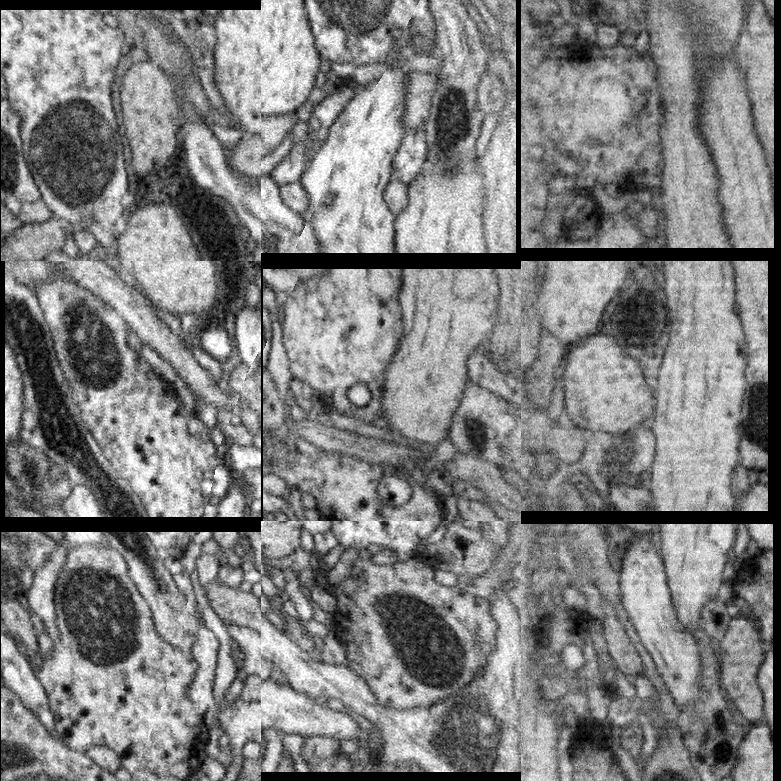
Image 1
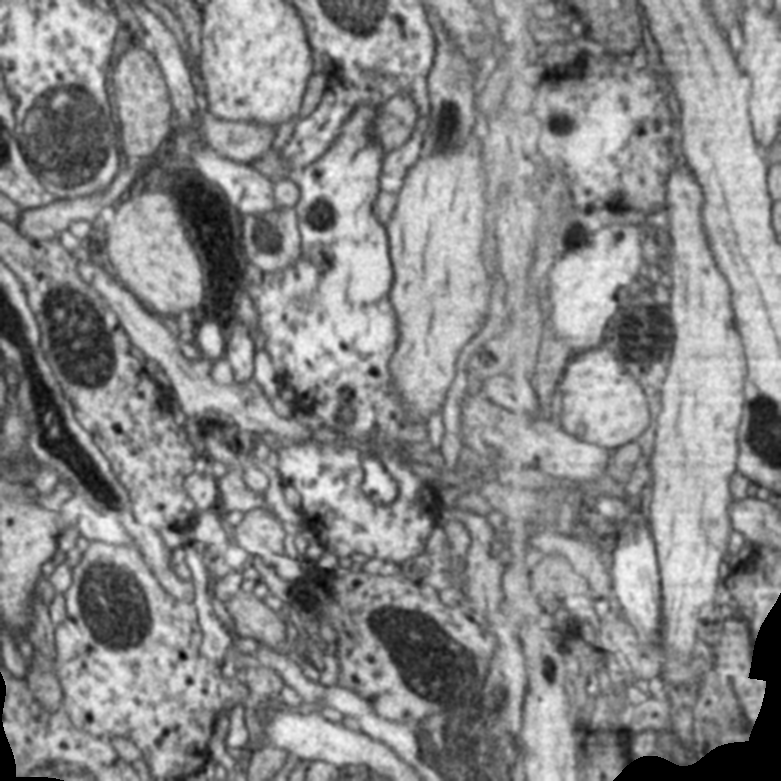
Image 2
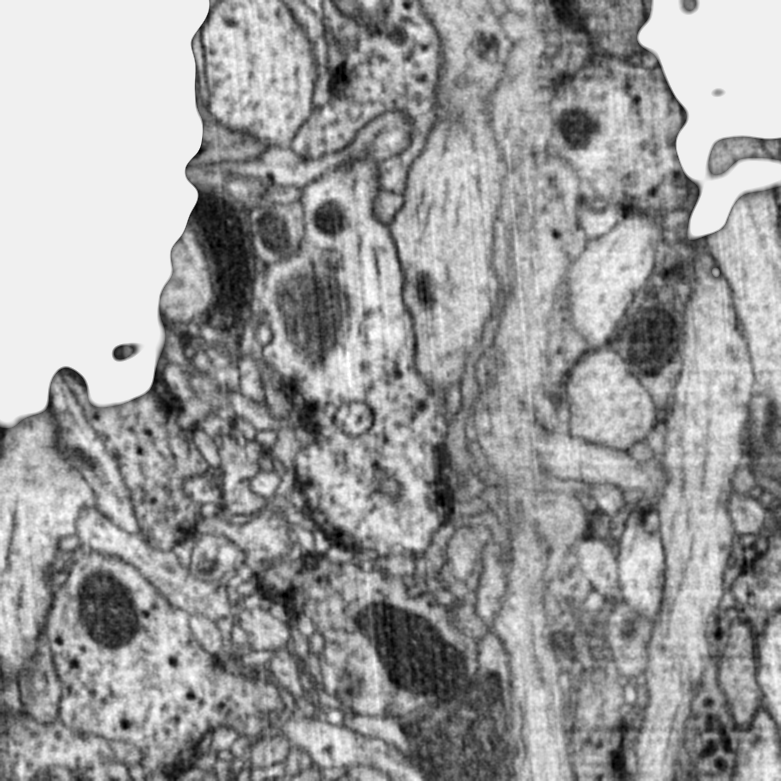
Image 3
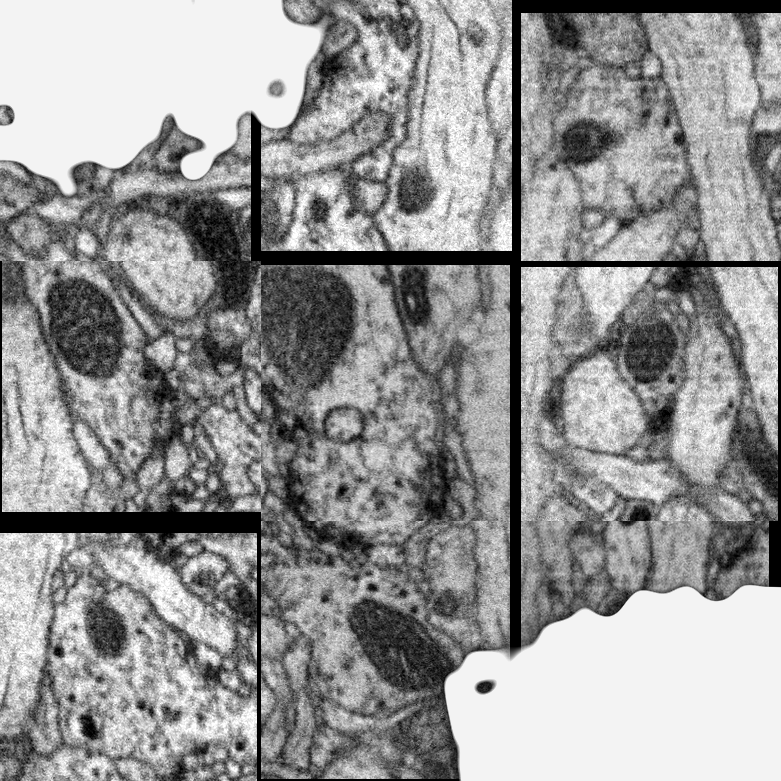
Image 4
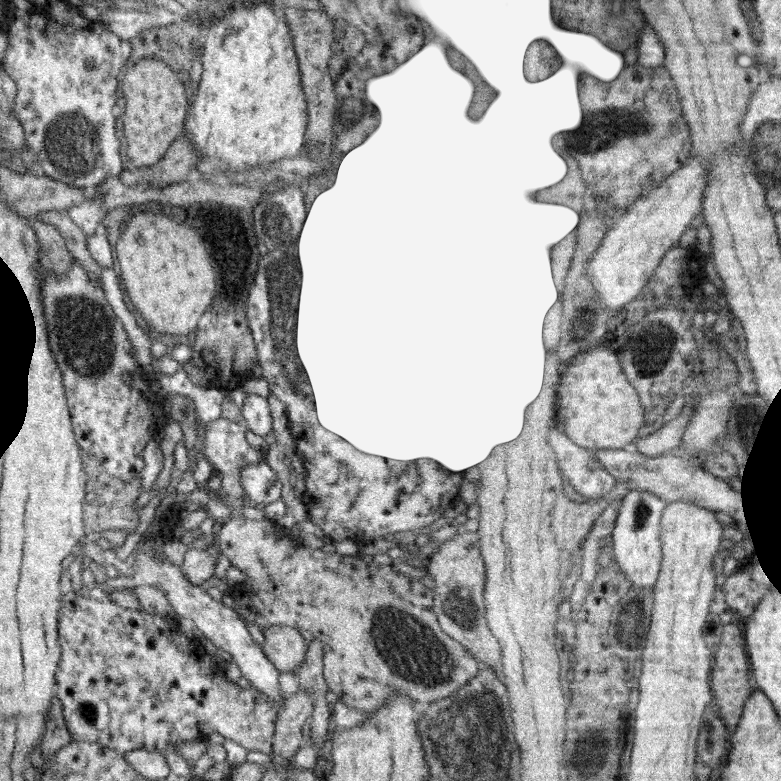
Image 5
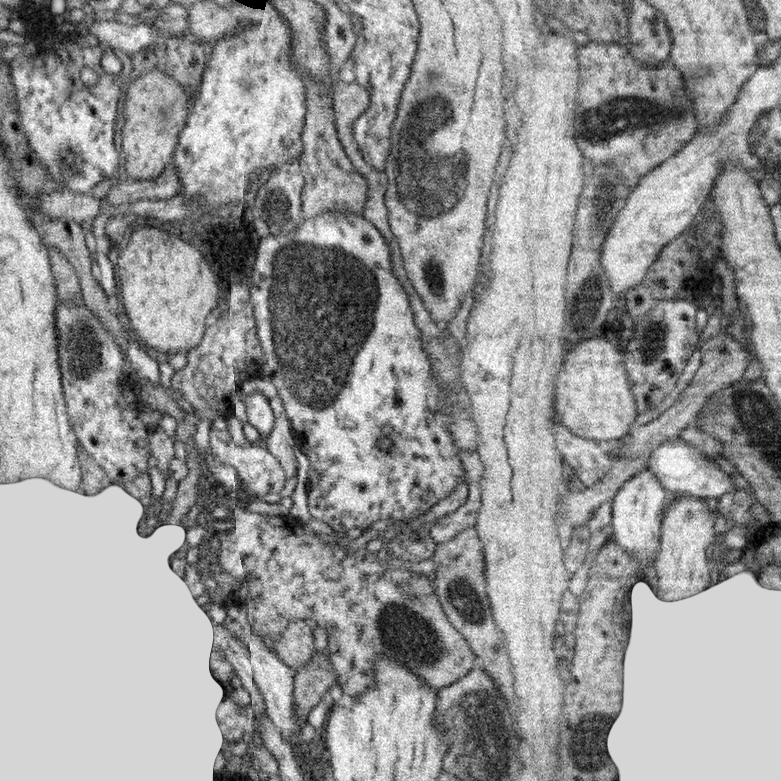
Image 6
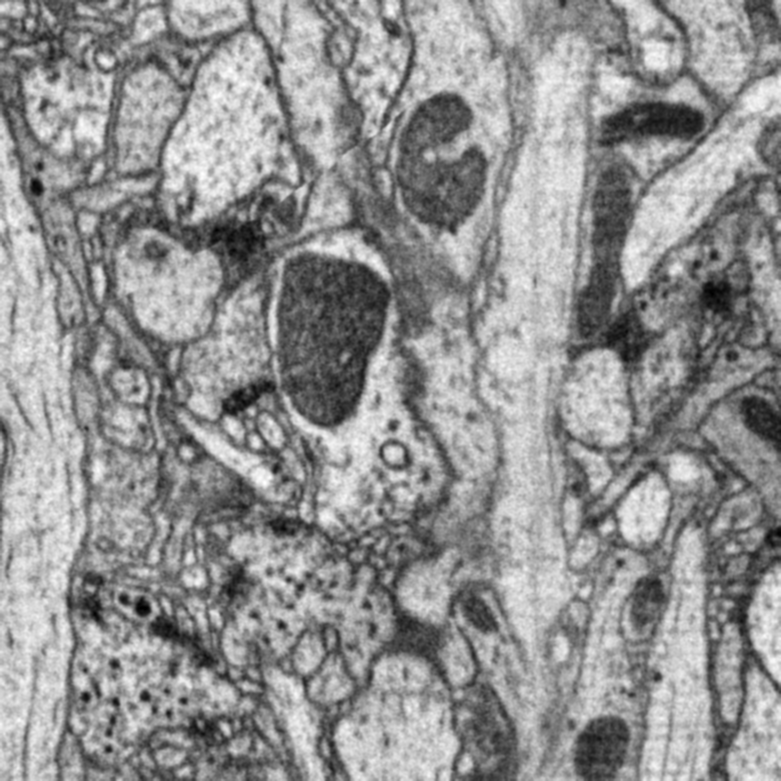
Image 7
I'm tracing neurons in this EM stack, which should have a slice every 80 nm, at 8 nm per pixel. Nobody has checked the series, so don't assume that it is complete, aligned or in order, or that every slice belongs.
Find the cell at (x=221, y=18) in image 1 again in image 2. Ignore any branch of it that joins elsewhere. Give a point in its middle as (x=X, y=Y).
(x=255, y=60)

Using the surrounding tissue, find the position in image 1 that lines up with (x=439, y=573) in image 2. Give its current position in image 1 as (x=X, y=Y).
(x=451, y=558)

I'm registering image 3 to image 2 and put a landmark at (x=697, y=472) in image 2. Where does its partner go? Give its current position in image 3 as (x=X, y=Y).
(x=706, y=474)

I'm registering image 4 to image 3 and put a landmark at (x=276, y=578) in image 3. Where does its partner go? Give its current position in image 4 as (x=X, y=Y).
(x=265, y=576)

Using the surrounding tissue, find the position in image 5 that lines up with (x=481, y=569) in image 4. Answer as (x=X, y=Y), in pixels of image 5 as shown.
(x=492, y=571)

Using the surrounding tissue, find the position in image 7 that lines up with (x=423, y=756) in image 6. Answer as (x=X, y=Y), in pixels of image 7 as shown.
(x=430, y=763)

